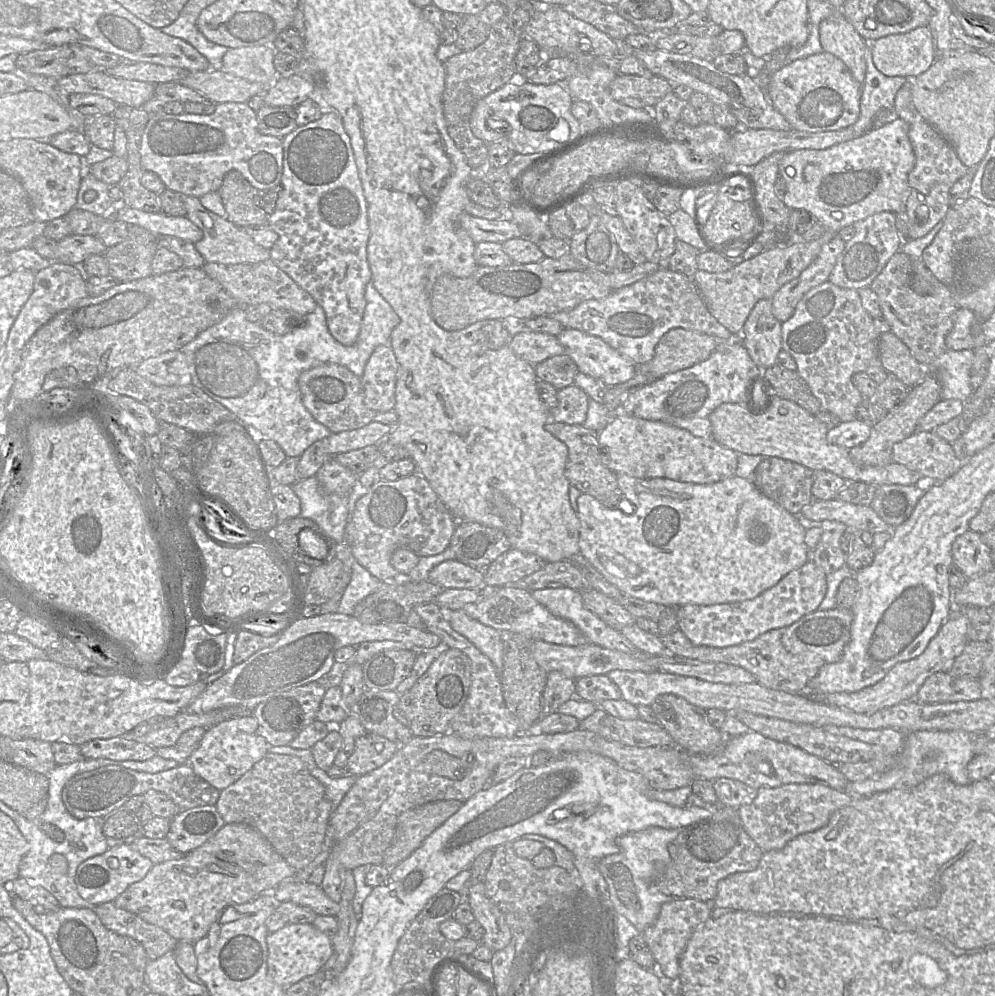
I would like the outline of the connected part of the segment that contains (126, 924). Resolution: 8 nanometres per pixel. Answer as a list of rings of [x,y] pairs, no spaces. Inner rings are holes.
[[[114,902],[95,907],[95,913],[110,931],[139,942],[144,947],[149,961],[157,960],[167,953],[173,953],[178,943],[162,928],[118,908]]]

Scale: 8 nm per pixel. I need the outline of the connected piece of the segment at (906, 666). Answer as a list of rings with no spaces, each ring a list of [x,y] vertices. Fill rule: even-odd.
[[[955,608],[952,615],[943,623],[936,636],[929,642],[925,651],[916,658],[894,665],[883,679],[872,686],[857,692],[838,692],[822,697],[814,697],[821,702],[852,710],[859,714],[872,714],[878,710],[912,700],[922,684],[933,674],[946,671],[949,664],[960,654],[969,641],[967,637],[969,621],[965,608]]]

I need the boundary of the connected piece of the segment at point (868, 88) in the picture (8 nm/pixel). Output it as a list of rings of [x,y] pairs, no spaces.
[[[866,42],[864,58],[866,76],[862,86],[860,114],[857,121],[851,125],[854,135],[863,135],[868,132],[875,116],[881,110],[893,109],[897,92],[908,81],[905,77],[888,77],[876,68],[870,42]]]

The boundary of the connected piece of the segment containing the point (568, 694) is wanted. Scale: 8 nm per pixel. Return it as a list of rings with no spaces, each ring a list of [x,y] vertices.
[[[558,671],[547,673],[547,681],[542,693],[542,715],[558,711],[561,704],[573,697],[578,697],[575,680]]]

